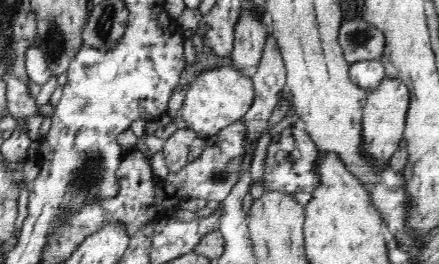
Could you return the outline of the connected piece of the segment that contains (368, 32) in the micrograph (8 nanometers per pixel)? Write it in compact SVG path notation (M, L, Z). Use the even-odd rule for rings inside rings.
M358 17L341 23L338 39L349 65L360 61L379 60L386 43L384 34L376 26Z

